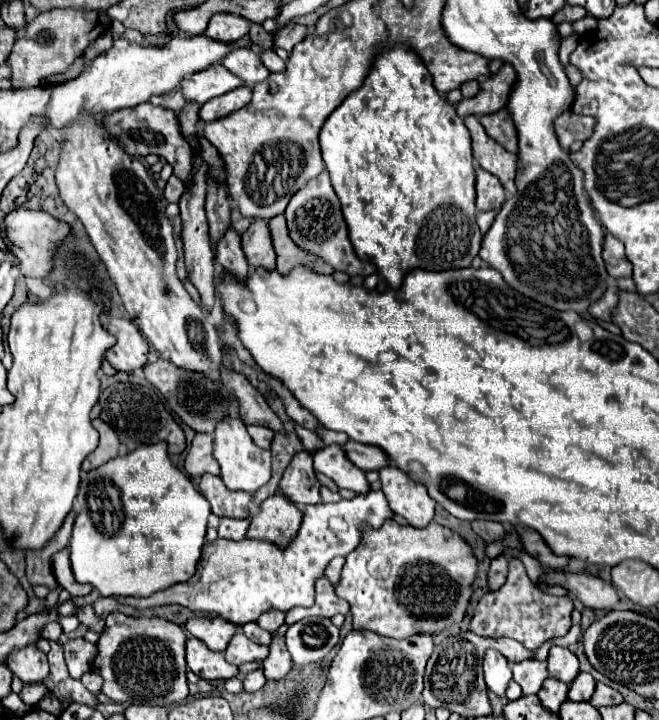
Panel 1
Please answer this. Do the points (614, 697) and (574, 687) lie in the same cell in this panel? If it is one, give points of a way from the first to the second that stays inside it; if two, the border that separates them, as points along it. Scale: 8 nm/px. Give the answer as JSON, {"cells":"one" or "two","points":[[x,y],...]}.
{"cells":"two","points":[[589,701],[591,699],[591,696],[593,695],[593,692],[595,691],[596,681]]}

